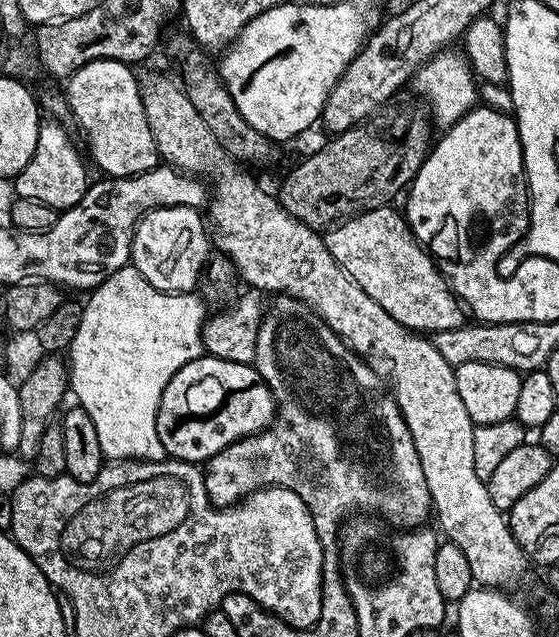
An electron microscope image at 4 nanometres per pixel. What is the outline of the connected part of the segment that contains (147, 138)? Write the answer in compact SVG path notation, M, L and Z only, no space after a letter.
M113 59L90 61L66 80L71 118L80 122L92 150L92 159L104 170L105 176L141 175L161 162L154 133L150 133L149 122L146 121L139 83L137 72L129 64Z

